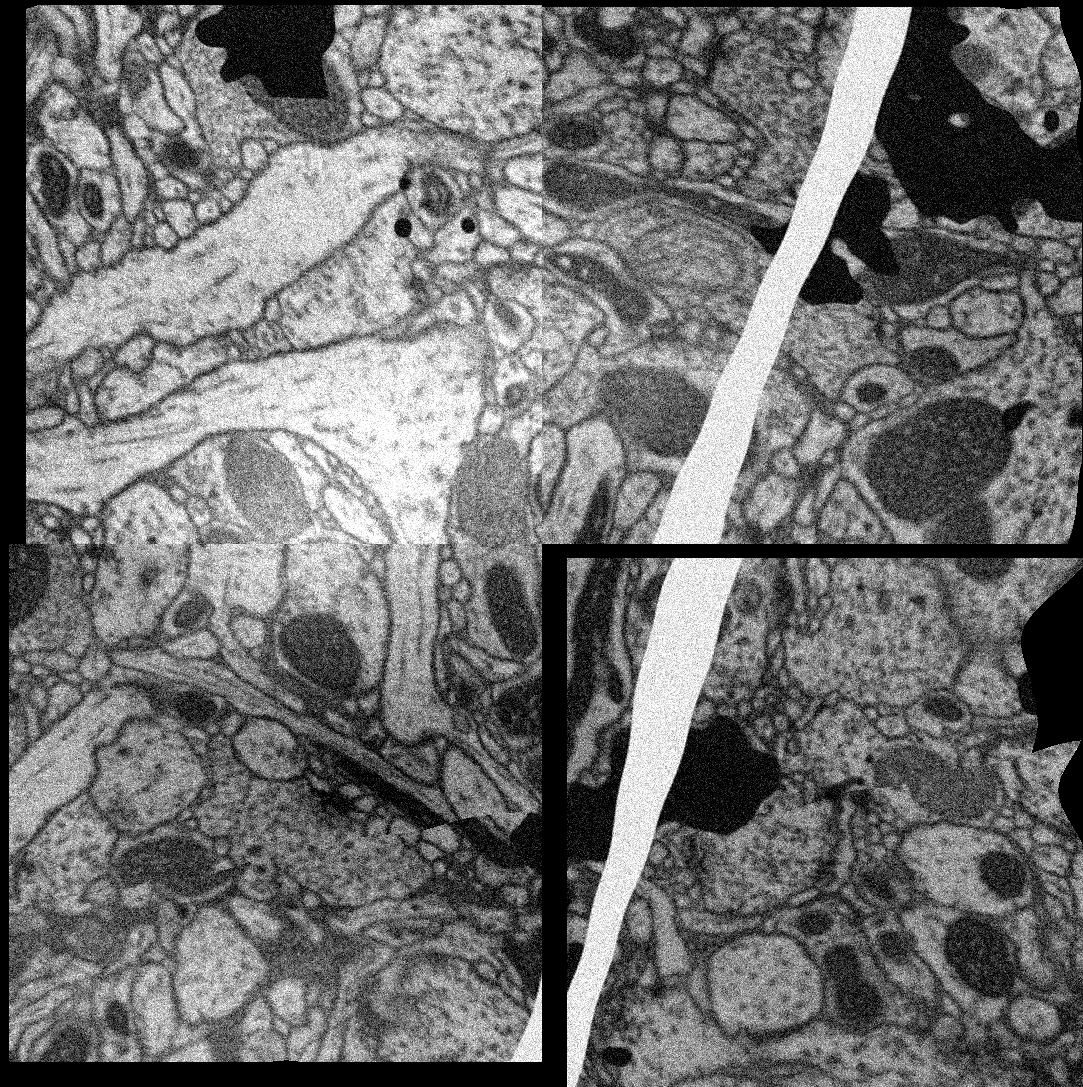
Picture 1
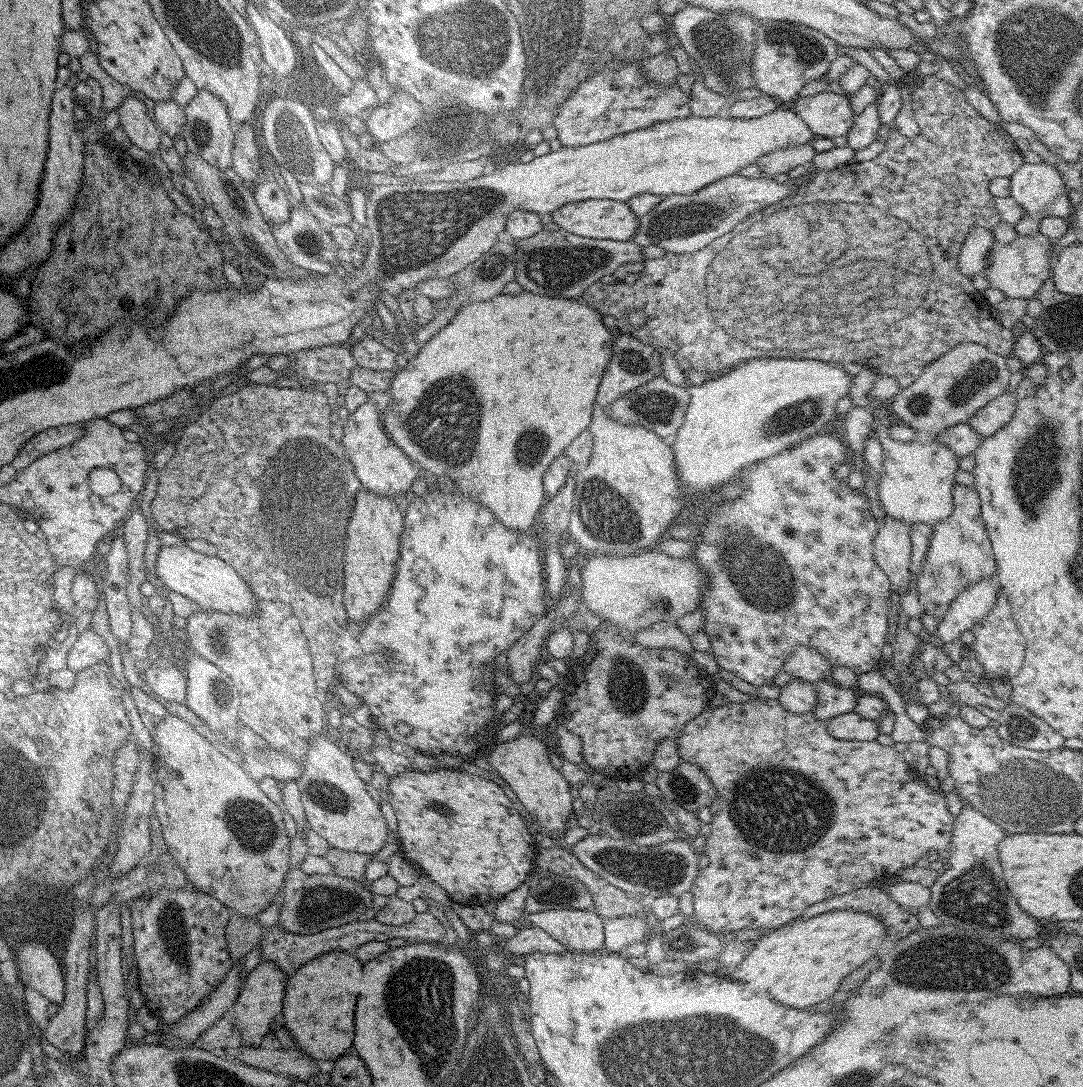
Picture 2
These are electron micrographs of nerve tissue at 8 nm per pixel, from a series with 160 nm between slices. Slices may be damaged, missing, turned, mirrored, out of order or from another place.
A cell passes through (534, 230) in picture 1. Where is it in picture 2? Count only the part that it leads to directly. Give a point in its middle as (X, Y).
(591, 219)

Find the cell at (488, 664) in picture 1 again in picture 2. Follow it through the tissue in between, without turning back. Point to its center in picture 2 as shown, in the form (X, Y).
(819, 822)

